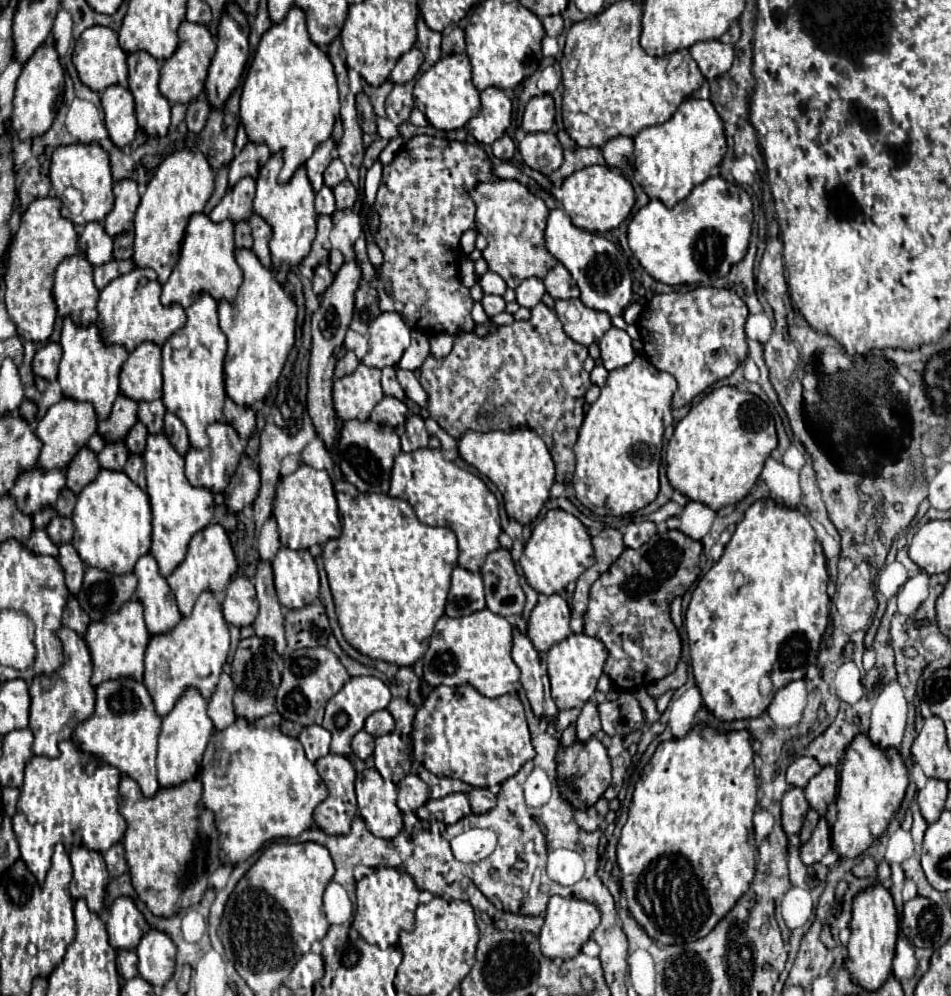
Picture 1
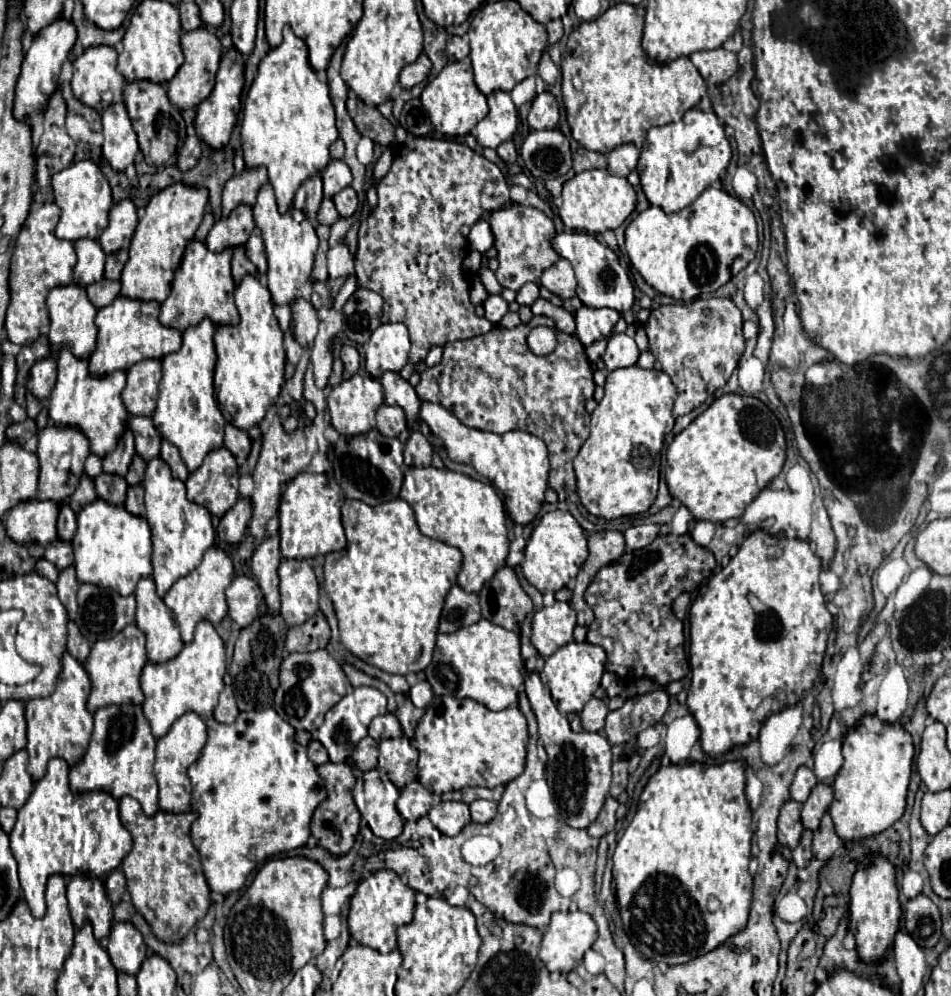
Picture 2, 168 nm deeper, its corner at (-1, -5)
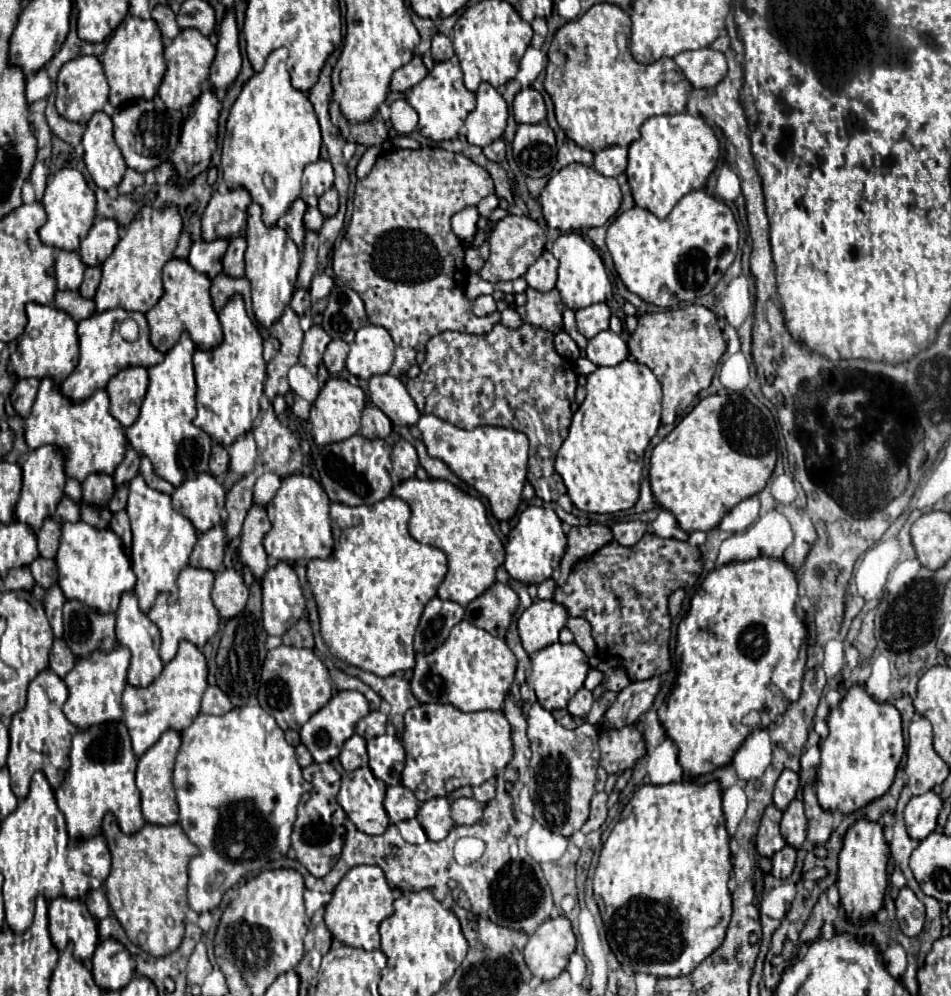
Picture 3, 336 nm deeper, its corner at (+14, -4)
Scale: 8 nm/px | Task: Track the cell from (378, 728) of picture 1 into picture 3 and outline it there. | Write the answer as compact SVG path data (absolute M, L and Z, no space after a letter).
M370 712L368 716L364 716L358 724L356 724L356 734L362 738L376 738L382 736L386 732L386 722L388 718L382 712Z

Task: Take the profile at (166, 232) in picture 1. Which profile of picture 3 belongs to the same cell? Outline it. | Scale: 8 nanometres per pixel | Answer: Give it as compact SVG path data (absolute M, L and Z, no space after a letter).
M170 204L160 210L152 206L142 206L126 234L116 244L114 252L102 264L102 280L96 290L96 310L110 310L112 306L120 306L124 310L148 312L164 292L162 288L162 268L174 256L178 238L182 232L182 216L178 206Z

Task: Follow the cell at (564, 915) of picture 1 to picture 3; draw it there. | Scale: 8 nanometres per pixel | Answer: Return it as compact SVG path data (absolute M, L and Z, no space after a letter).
M566 916L544 920L524 948L526 966L542 980L556 978L576 948L576 934Z

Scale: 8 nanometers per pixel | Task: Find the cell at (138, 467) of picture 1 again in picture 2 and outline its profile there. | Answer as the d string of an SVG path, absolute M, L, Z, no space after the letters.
M135 485L127 489L127 501L125 501L127 511L131 511L131 515L145 515L145 505L143 505L143 487Z

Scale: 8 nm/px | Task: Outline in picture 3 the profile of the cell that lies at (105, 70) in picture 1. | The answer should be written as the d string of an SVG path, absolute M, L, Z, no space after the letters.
M80 56L80 58L74 58L72 62L66 62L60 68L56 78L56 108L60 116L72 122L86 124L94 112L102 110L106 100L108 100L108 80L96 56Z

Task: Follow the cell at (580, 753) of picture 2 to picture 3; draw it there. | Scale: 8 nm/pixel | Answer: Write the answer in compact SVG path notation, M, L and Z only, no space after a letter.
M538 702L526 704L528 740L532 748L528 790L534 802L534 818L562 836L572 836L588 820L590 798L594 794L596 770L598 770L598 732L592 724L584 722L574 730L562 728L554 716Z

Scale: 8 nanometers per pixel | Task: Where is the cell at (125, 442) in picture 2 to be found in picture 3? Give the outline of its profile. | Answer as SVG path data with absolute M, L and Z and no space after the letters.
M94 472L82 482L82 498L88 498L88 502L104 502L104 506L110 502L114 490L114 476L104 472Z

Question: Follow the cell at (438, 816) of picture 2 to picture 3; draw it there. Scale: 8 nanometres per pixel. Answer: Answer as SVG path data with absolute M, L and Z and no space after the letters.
M448 798L426 800L420 806L420 810L416 814L416 820L420 822L420 826L424 828L424 832L426 832L426 836L430 840L446 838L446 834L454 826L452 816L450 816L450 802L448 802Z

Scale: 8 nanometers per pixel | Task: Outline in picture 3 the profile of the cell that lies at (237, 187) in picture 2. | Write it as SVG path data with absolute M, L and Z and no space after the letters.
M232 188L226 194L214 192L202 214L202 238L234 238L244 232L246 208L252 202L246 188Z

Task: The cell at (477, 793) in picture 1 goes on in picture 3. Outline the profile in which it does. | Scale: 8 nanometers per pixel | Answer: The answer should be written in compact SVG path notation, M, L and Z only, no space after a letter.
M458 798L452 802L452 820L456 824L476 824L482 818L484 804L474 798Z

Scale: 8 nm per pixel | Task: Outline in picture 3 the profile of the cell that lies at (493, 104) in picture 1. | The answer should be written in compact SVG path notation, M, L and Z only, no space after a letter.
M482 82L476 90L478 104L464 120L466 138L474 146L488 146L504 134L508 120L508 106L504 98L488 84Z

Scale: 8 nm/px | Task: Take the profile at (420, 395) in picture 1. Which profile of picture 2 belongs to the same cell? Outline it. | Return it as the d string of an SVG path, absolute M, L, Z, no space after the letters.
M423 401L421 405L421 419L431 427L435 435L443 439L445 451L451 461L471 465L479 475L487 477L493 483L493 487L503 493L505 507L515 523L527 525L537 517L545 497L547 475L549 475L547 447L539 437L527 431L509 431L509 433L497 435L489 431L471 429L471 427L465 427L445 407L437 403L427 403L427 401Z

